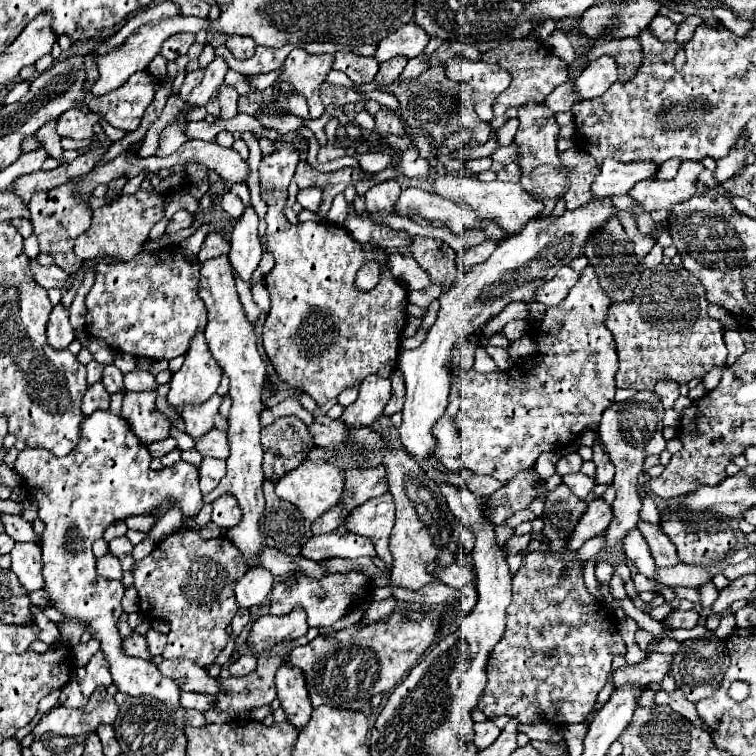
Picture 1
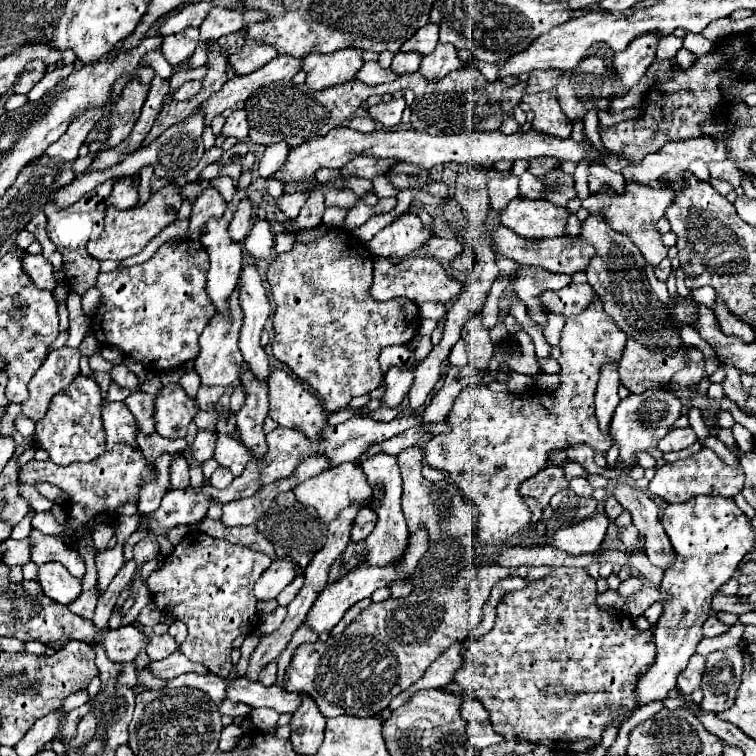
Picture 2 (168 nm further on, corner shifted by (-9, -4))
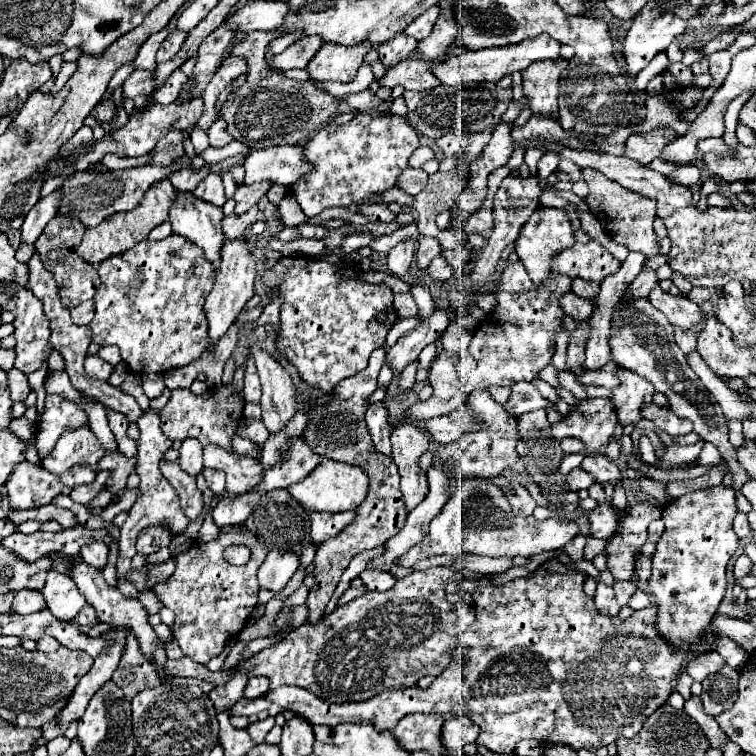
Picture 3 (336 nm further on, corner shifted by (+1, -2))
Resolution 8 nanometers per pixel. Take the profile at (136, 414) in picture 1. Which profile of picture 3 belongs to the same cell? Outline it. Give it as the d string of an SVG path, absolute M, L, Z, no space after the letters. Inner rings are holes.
M240 365L232 377L232 383L220 385L220 387L210 387L204 395L194 395L190 389L172 391L168 405L160 411L164 435L168 435L172 441L176 441L176 439L184 441L184 439L192 437L192 439L198 439L204 447L216 445L216 447L222 447L222 449L234 453L232 437L238 431L242 411L244 411L244 395L242 395L244 371L246 371L246 365Z

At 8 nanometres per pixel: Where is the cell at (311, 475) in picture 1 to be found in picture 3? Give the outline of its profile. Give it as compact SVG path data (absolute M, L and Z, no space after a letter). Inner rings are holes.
M322 459L320 465L310 471L306 479L296 483L294 487L288 487L290 495L302 505L302 507L314 507L316 511L354 511L368 495L368 475L356 467L356 465L346 465L330 459Z

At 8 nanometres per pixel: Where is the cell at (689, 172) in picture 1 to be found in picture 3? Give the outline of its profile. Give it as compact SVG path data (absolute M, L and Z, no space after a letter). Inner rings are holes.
M582 169L582 177L588 183L590 195L586 197L586 203L594 217L602 223L606 235L616 241L618 245L626 247L628 251L640 251L648 257L658 253L658 237L654 233L654 219L656 219L656 205L652 199L646 199L602 175L594 169Z

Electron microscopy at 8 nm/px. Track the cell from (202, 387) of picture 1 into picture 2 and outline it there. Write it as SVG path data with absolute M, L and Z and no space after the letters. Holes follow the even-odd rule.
M236 291L232 293L232 299L228 301L228 305L230 305L230 317L214 315L200 335L200 355L194 361L194 369L200 375L200 383L206 387L212 387L212 385L226 387L238 381L238 365L242 361L240 349L238 349L238 333L242 325L242 313L240 313Z

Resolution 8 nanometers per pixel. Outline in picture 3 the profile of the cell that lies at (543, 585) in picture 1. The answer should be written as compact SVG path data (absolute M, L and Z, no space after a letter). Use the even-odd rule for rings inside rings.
M544 567L526 575L526 577L520 577L520 579L514 579L510 583L504 583L504 585L492 585L492 583L486 583L486 585L476 585L474 581L470 579L462 579L460 581L460 591L468 591L472 593L474 601L476 601L476 621L470 625L468 631L462 633L460 637L460 643L458 643L458 651L454 655L454 661L452 665L434 679L434 683L428 687L428 689L420 689L420 687L388 687L386 691L382 691L380 695L376 695L374 699L368 699L368 701L362 701L362 703L342 703L342 705L334 705L334 703L326 703L322 699L318 699L312 691L306 691L302 687L278 687L278 691L268 691L266 699L270 699L272 703L280 705L282 709L290 709L290 711L296 711L300 713L302 717L310 719L312 725L340 725L340 723L372 723L376 731L392 731L394 725L398 723L398 719L402 719L404 715L410 715L410 713L432 713L432 715L446 715L446 713L452 713L456 717L470 717L474 719L474 723L478 723L480 727L480 735L478 735L478 745L484 745L488 747L490 751L494 753L514 753L516 751L516 745L518 741L522 739L536 739L540 743L546 743L546 745L552 745L552 743L564 743L564 745L570 745L572 749L580 751L580 749L588 749L588 751L596 751L598 747L606 747L610 743L616 743L618 739L632 739L644 725L644 721L658 709L662 707L668 697L672 695L672 691L676 689L678 685L678 677L682 673L682 667L686 665L686 661L690 659L696 659L700 657L702 653L708 653L708 651L718 651L726 663L740 671L742 667L746 667L750 655L746 653L744 647L738 647L738 643L734 643L730 637L716 637L714 643L706 643L704 637L700 637L698 641L690 643L686 649L674 649L662 635L660 631L656 629L656 617L658 617L658 609L656 607L646 607L646 609L640 609L640 611L634 611L626 621L622 621L620 617L608 617L608 615L602 615L598 613L598 609L594 607L594 601L582 591L582 585L584 585L584 575L582 573L550 573L546 571Z

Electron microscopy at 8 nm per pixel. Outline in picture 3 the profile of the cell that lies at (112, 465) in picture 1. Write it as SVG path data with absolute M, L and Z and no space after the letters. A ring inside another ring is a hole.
M26 461L22 463L22 467L14 469L14 475L10 475L6 483L10 509L16 511L38 509L42 505L52 503L52 499L62 493L62 487L92 483L94 477L96 473L90 471L88 467L74 467L74 471L68 471L66 475L54 475Z

